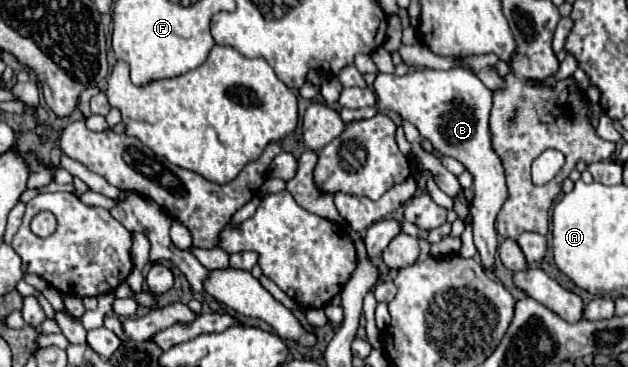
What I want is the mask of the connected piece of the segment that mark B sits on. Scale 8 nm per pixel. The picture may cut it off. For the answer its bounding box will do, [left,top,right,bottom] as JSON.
[374,68,508,268]

